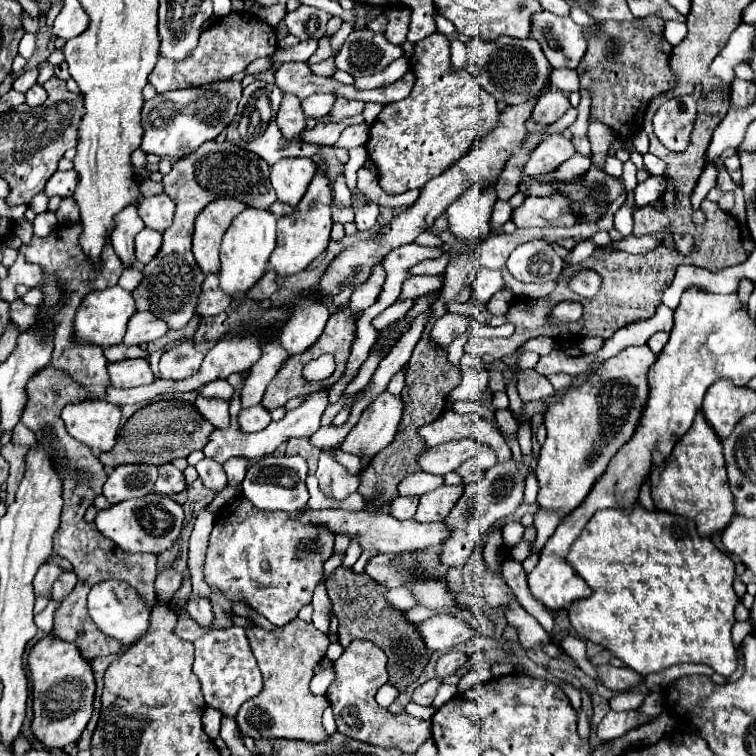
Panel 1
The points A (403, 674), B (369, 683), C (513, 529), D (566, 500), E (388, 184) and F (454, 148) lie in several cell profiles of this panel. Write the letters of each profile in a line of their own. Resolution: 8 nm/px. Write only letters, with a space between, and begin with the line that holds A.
A
B
C
D
E F

